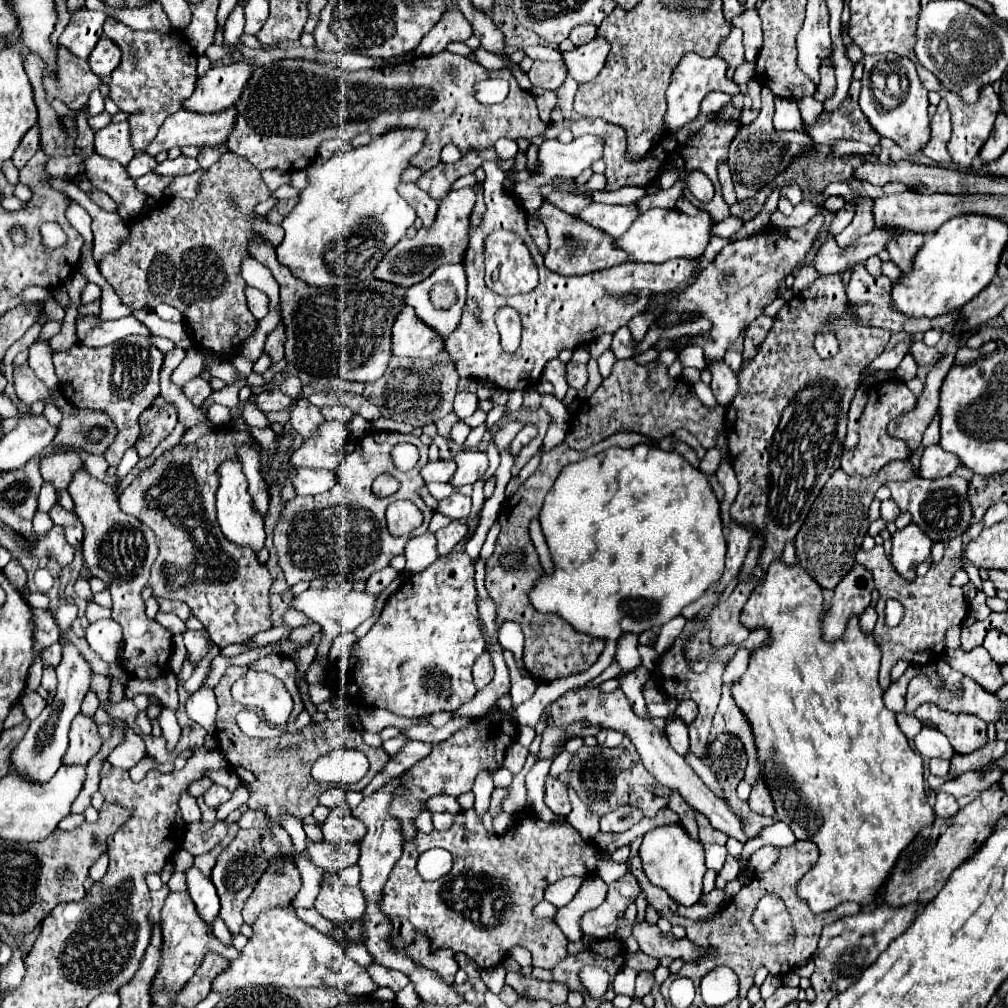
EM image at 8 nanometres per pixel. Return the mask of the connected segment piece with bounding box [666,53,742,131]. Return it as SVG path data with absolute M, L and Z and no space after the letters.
M686 53L680 63L674 67L672 73L672 81L666 91L667 111L666 111L666 127L669 131L678 129L682 125L686 125L688 121L692 121L700 111L700 101L710 93L710 91L722 91L726 95L738 97L742 95L740 87L734 81L726 79L726 69L728 65L720 59L720 57L700 57L696 53Z

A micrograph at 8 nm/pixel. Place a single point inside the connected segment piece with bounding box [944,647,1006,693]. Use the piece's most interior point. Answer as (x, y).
(978, 665)

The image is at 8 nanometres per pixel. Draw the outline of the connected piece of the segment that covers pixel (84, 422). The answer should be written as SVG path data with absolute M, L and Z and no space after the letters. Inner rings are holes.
M76 409L72 415L63 415L59 425L59 431L54 441L44 449L44 455L56 452L56 447L67 446L73 449L82 449L90 453L102 453L106 451L106 445L114 441L116 429L110 423L110 419L104 413L88 409ZM94 427L102 427L106 435L100 441L89 441L86 433Z

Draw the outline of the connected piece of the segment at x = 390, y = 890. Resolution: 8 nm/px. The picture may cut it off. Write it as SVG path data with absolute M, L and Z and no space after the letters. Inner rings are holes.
M468 809L468 811L458 813L450 829L432 831L430 835L420 831L412 841L404 843L404 853L394 865L388 883L384 885L384 899L380 907L388 917L406 917L414 925L416 931L430 937L428 941L432 949L448 947L454 953L458 951L466 953L472 961L476 961L480 969L490 969L498 965L508 955L508 949L516 945L526 947L532 953L534 963L548 963L548 969L550 969L568 955L566 951L568 939L560 931L560 927L554 923L554 919L540 919L534 915L532 909L542 901L548 885L556 883L558 879L570 877L570 875L590 877L596 873L596 867L602 859L610 859L610 855L602 853L594 843L584 841L580 833L568 823L548 825L536 817L530 817L524 811L514 817L514 825L508 833L492 835L490 831L486 831L476 811ZM432 847L442 847L450 851L452 869L448 875L436 881L424 881L416 871L416 861L424 851Z

